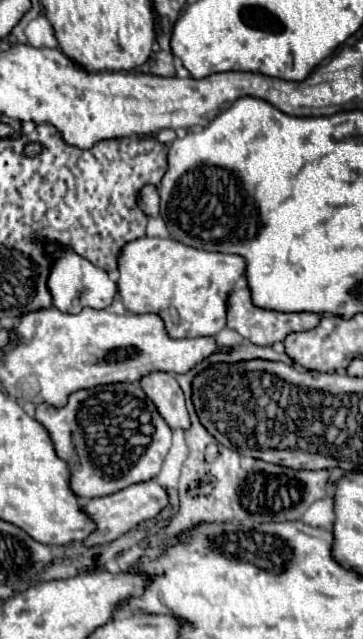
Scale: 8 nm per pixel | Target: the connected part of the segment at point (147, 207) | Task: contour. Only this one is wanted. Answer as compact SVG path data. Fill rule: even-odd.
M146 184L142 190L140 190L140 200L138 200L142 212L146 216L158 216L158 204L160 204L160 198L158 198L158 188L154 184Z

